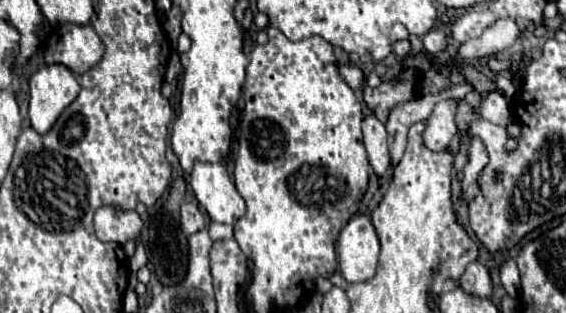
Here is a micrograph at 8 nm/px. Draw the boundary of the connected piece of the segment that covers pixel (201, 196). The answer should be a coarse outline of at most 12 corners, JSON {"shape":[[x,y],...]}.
{"shape":[[197,161],[191,189],[217,223],[245,215],[223,165]]}

